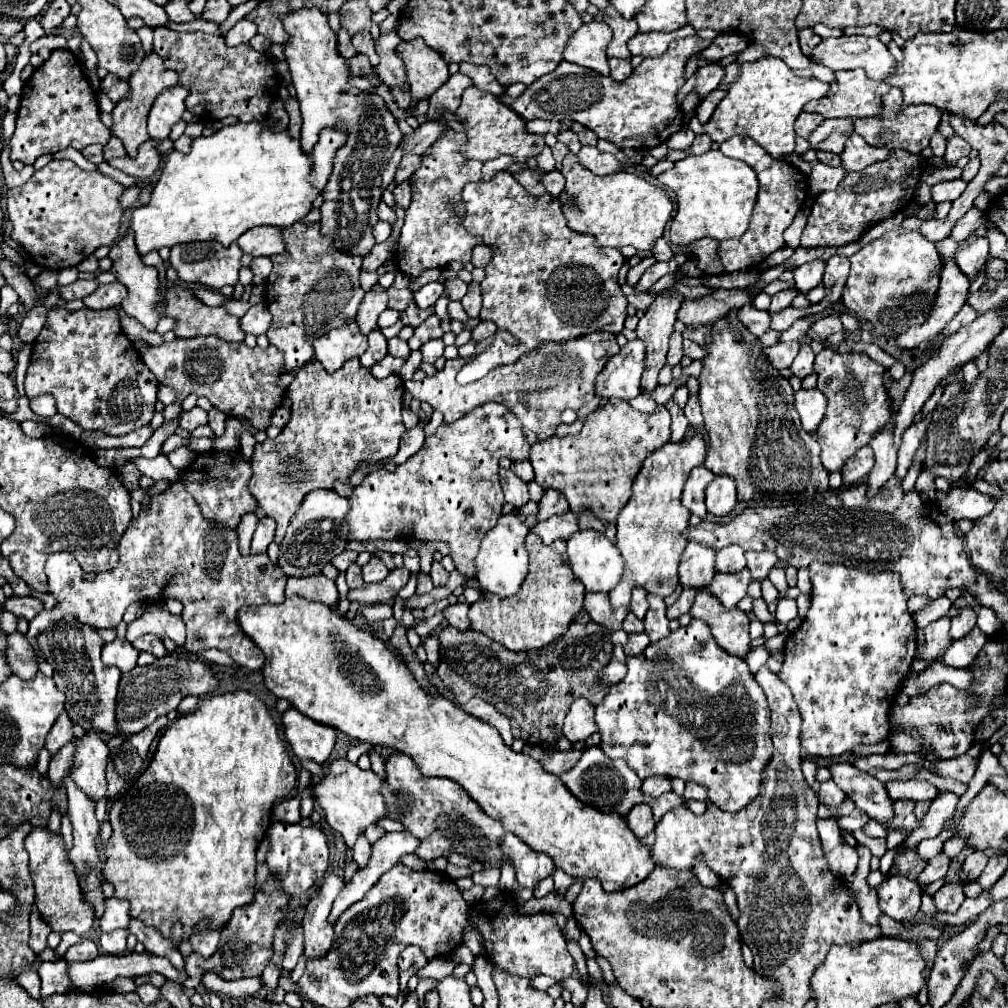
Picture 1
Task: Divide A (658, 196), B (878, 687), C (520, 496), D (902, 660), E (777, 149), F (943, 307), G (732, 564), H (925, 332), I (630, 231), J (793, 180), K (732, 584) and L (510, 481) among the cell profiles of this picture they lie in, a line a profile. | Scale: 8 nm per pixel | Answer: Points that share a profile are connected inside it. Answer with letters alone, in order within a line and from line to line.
A I
B D
C L
E
F H
G
J
K

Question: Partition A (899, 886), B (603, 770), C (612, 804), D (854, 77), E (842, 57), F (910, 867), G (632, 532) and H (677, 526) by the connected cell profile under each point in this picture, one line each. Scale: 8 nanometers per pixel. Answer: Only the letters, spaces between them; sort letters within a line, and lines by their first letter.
A
B C
D
E
F
G H

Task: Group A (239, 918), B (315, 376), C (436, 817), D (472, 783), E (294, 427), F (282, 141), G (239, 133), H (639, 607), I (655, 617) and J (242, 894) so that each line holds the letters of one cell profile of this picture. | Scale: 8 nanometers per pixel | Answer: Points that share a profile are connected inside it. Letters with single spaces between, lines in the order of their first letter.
A
B E
C
D
F G
H
I
J

